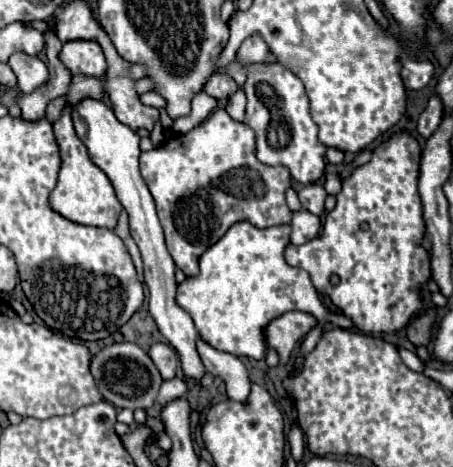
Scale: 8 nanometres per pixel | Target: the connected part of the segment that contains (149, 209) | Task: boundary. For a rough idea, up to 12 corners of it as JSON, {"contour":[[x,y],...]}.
{"contour":[[96,99],[72,119],[142,253],[150,315],[184,377],[206,375],[176,267],[138,171],[140,135]]}

